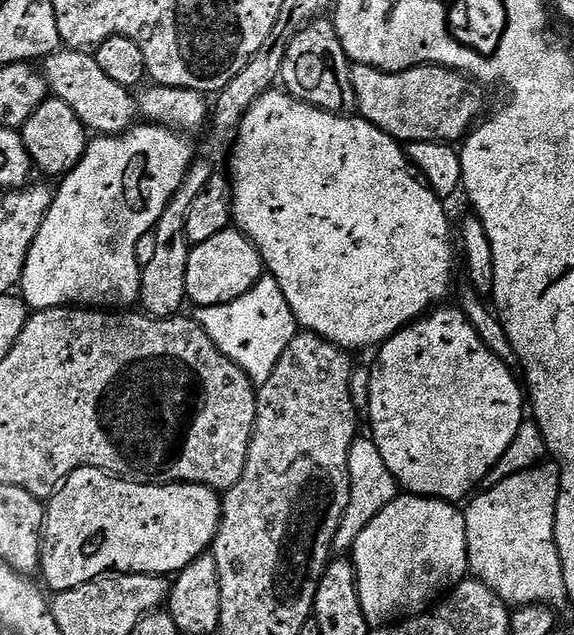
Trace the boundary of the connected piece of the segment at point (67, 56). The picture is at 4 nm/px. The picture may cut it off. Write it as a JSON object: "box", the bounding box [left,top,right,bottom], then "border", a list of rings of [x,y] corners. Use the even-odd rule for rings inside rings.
{"box":[40,48,135,136],"border":[[[59,48],[54,54],[45,55],[43,62],[46,63],[40,66],[40,70],[45,77],[49,93],[64,100],[64,104],[68,104],[68,108],[72,108],[72,112],[80,116],[87,131],[98,136],[120,134],[135,125],[135,95],[108,76],[100,68],[93,53]]]}

